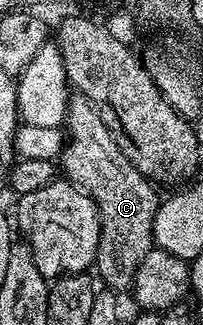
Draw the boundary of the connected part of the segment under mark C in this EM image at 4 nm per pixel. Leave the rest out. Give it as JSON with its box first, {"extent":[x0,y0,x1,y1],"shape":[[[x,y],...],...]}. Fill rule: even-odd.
{"extent":[61,91,161,291],"shape":[[[78,91],[72,92],[67,99],[61,169],[67,172],[64,173],[66,180],[88,193],[99,208],[99,246],[94,268],[99,269],[102,284],[114,291],[130,290],[141,261],[155,245],[153,223],[161,201],[155,198],[156,186],[137,171],[125,151],[121,151],[95,104]]]}

